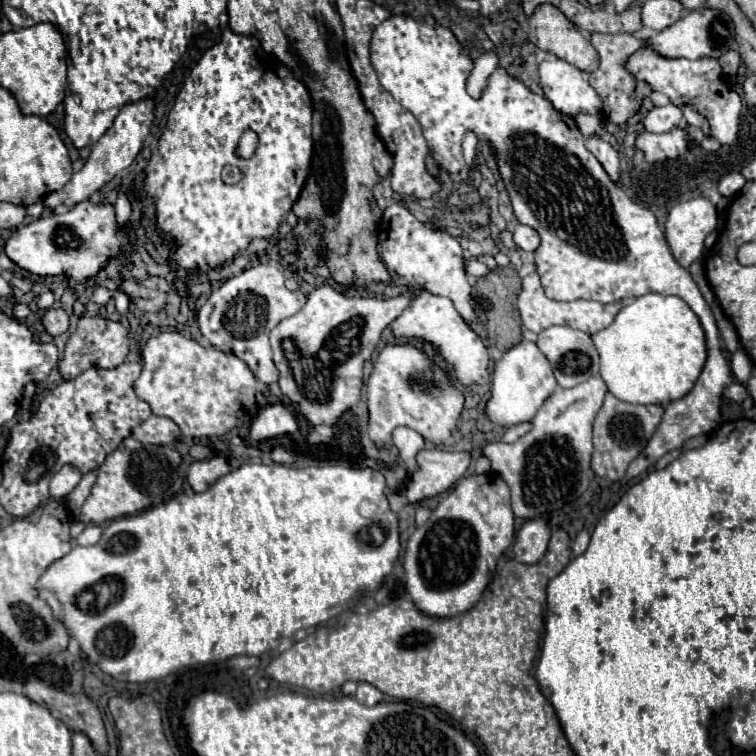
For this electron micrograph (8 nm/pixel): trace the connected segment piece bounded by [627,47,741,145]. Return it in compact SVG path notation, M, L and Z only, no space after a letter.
M651 47L647 49L641 49L637 53L633 53L627 61L627 69L641 81L647 81L653 91L661 91L665 93L673 105L677 105L683 113L685 113L685 119L703 129L705 135L709 137L715 137L721 145L731 145L737 135L739 135L739 115L741 115L741 97L729 89L729 85L721 79L721 67L719 67L719 61L717 59L711 59L711 57L703 57L703 59L697 59L697 61L689 61L689 59L665 59L661 55L657 55Z

